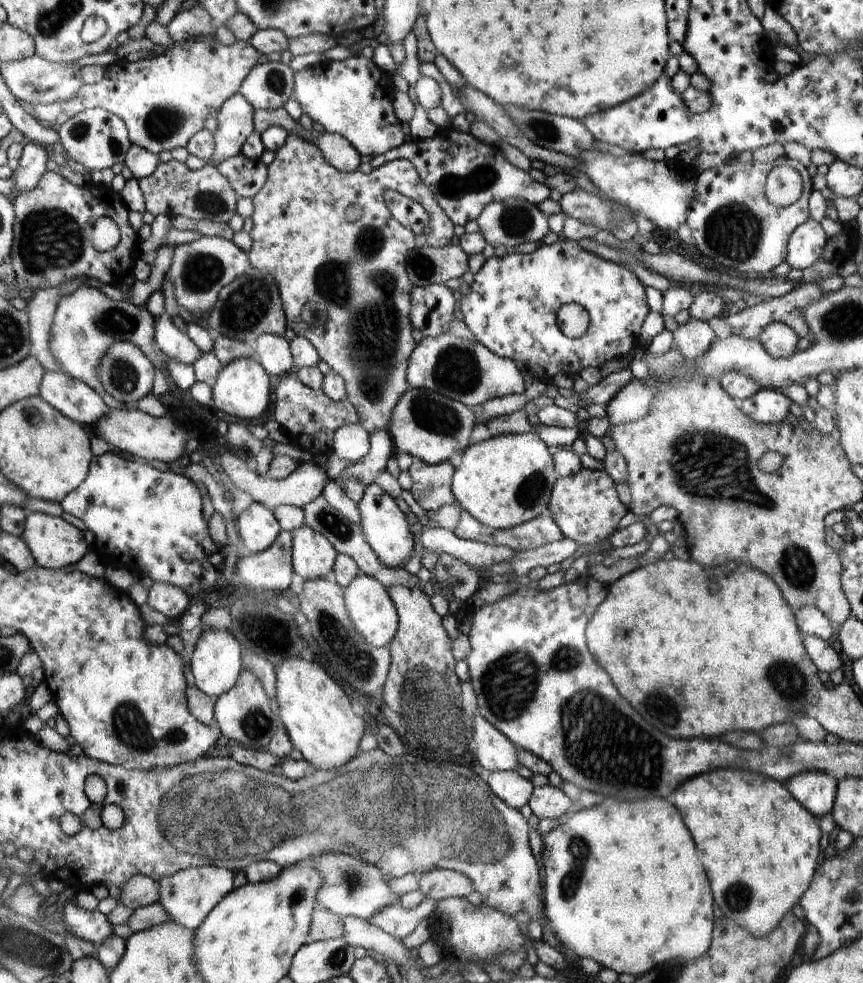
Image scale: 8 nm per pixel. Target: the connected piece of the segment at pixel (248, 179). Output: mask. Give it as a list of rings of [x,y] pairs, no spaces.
[[[242,153],[220,161],[216,168],[238,197],[256,196],[267,181],[267,166],[260,159],[251,159]]]

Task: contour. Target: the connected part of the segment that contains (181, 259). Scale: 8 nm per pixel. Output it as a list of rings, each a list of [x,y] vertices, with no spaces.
[[[201,237],[191,244],[178,245],[174,250],[170,276],[174,282],[176,302],[188,312],[201,312],[205,318],[210,306],[218,300],[220,290],[251,268],[249,256],[224,237]]]

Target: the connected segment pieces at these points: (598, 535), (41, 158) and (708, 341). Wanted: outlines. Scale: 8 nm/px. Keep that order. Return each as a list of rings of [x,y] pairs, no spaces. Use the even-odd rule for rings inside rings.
[[[582,469],[577,475],[558,477],[552,485],[548,509],[566,539],[581,544],[596,544],[608,540],[629,510],[620,500],[616,483],[606,471]]]
[[[32,141],[23,146],[18,168],[12,175],[15,182],[14,195],[28,192],[38,184],[40,177],[47,171],[49,149]]]
[[[690,317],[685,325],[677,325],[671,330],[674,346],[686,359],[702,356],[716,338],[714,331],[706,321]]]

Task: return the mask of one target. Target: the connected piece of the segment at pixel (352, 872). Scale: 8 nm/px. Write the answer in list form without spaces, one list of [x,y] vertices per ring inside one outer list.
[[[327,853],[304,863],[316,867],[325,878],[325,886],[319,890],[317,895],[319,906],[336,913],[340,918],[352,915],[367,920],[379,908],[399,900],[399,897],[389,888],[388,883],[382,879],[379,868],[362,864],[356,857],[352,858],[344,853]]]

